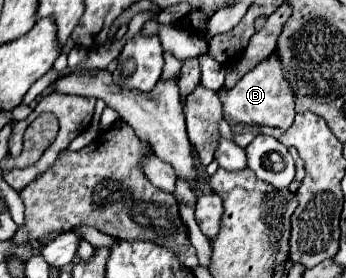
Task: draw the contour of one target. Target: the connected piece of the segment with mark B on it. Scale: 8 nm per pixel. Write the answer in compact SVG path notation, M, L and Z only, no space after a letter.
M271 52L253 70L249 70L231 90L227 90L225 98L223 98L223 94L219 94L219 98L223 104L225 120L231 124L237 124L237 122L241 122L245 126L263 124L263 126L279 126L279 128L287 130L295 118L293 88L285 76L285 70L281 66L281 58L277 52Z

